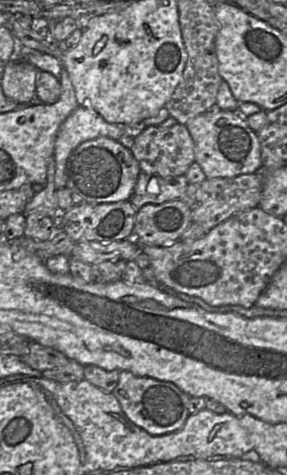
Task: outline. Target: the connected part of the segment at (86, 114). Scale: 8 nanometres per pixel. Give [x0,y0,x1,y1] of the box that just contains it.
[54,106,123,189]

